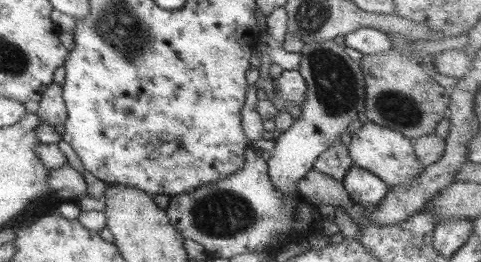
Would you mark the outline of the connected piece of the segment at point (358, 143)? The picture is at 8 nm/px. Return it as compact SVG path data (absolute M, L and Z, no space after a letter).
M373 122L363 124L361 129L351 134L351 142L347 145L347 149L354 165L371 171L389 187L405 184L425 171L425 167L419 163L415 155L412 138Z

